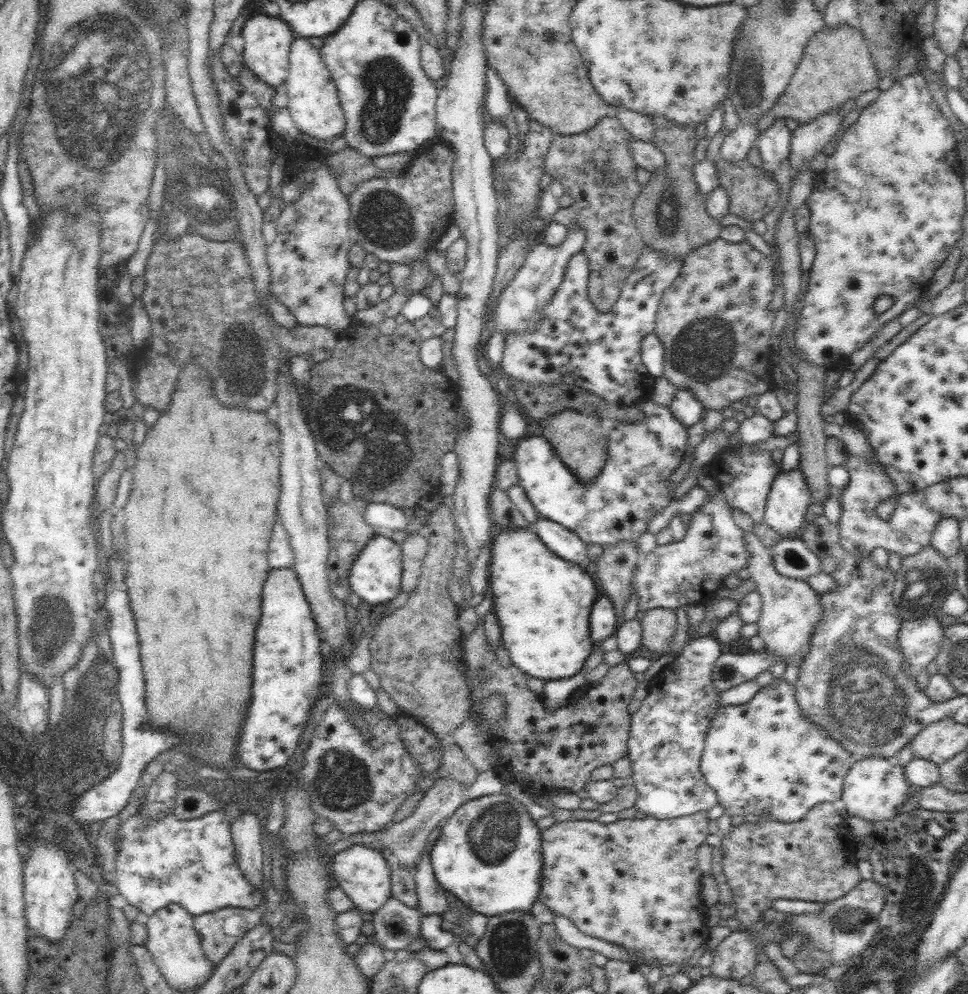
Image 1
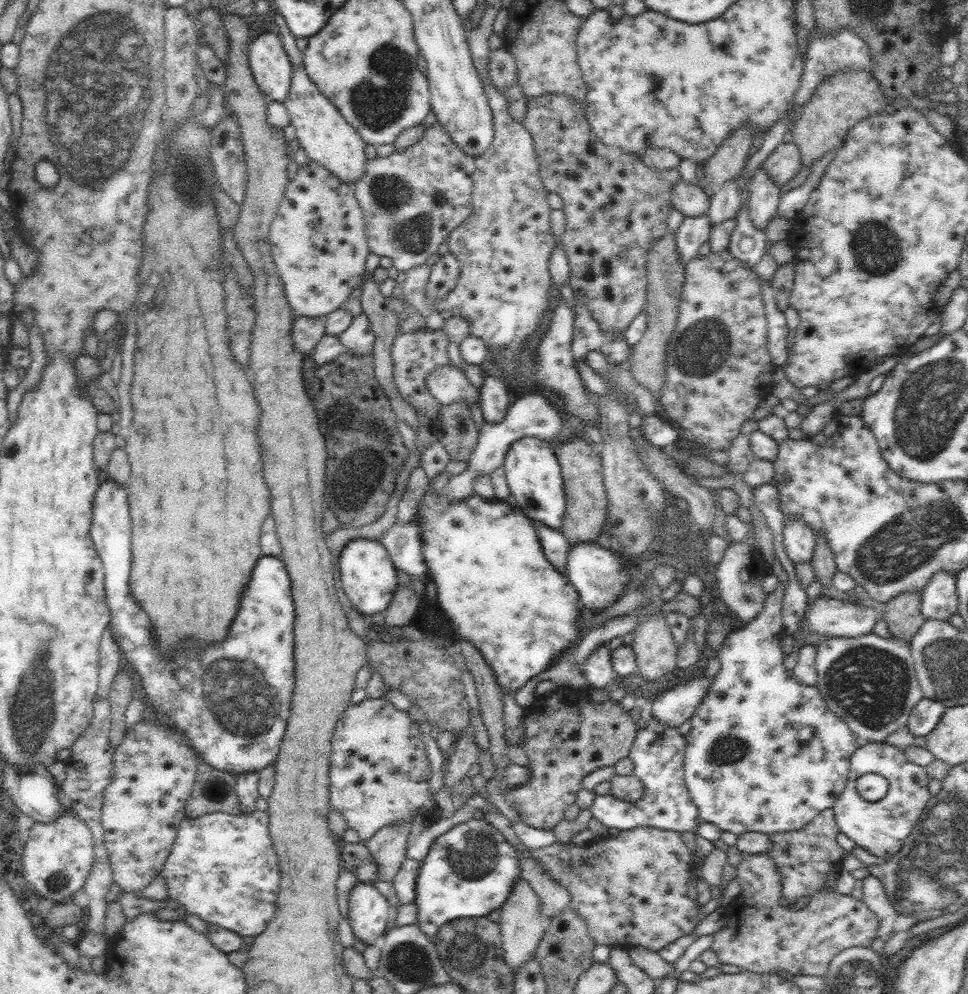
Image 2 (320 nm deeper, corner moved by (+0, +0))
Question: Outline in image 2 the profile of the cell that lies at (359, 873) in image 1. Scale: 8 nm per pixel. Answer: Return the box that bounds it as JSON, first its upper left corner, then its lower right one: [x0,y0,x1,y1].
[346,883,391,945]

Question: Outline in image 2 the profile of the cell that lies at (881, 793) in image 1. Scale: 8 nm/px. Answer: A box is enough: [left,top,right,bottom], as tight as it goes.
[832,741,932,864]

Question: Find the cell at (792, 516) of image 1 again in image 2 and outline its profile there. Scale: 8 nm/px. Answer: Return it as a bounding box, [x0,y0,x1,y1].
[783,516,817,565]

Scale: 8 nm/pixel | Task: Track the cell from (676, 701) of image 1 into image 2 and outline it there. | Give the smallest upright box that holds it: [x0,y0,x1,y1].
[590,718,699,832]

